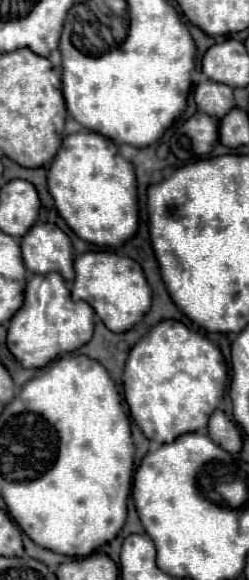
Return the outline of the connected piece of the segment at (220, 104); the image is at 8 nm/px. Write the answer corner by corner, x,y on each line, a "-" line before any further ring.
201,82
195,88
195,102
199,112
205,112
217,120
221,120
233,106
233,90
227,84
219,82

